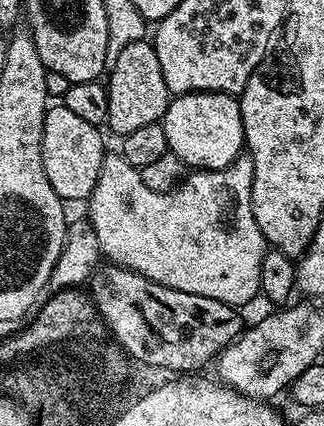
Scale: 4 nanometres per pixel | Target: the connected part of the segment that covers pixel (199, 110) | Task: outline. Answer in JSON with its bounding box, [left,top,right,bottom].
[161,92,245,172]

